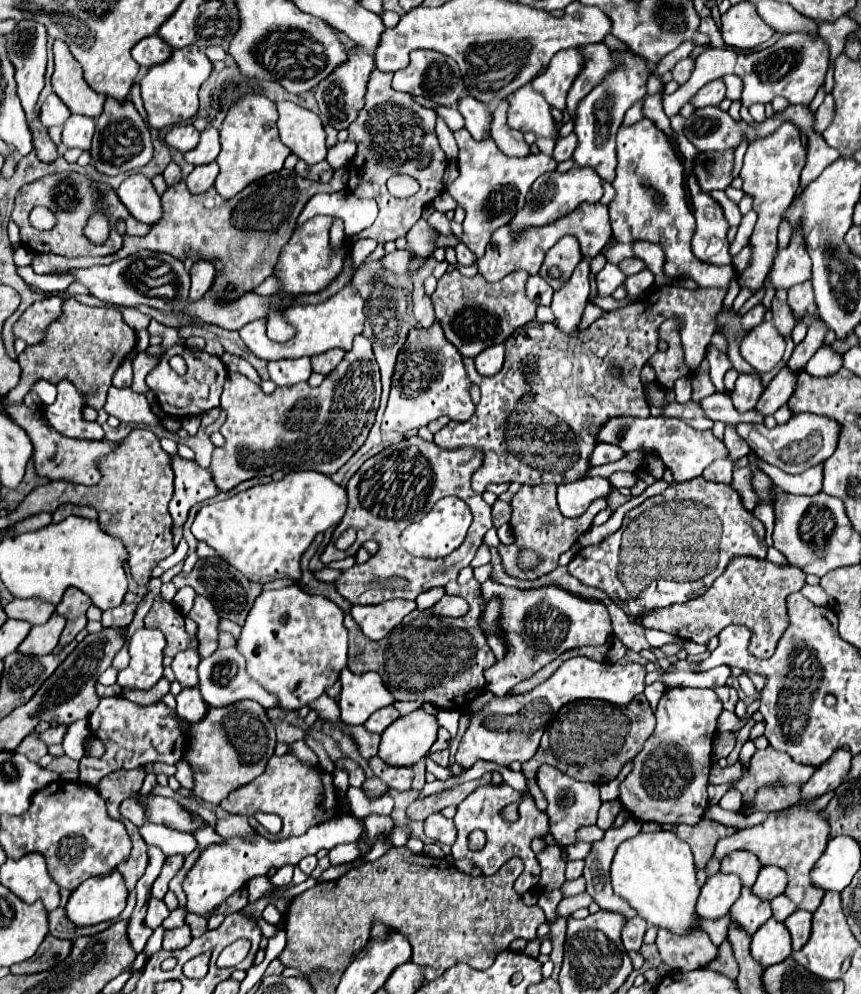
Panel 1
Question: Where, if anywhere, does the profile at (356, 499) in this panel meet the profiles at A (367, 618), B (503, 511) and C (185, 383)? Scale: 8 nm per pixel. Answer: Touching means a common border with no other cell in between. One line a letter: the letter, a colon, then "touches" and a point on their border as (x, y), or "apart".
A: touches (396, 598)
B: touches (491, 516)
C: apart

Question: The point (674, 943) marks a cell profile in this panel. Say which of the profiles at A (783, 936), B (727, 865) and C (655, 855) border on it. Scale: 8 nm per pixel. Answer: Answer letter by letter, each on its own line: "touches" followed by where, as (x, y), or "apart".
A: apart
B: apart
C: touches (677, 933)

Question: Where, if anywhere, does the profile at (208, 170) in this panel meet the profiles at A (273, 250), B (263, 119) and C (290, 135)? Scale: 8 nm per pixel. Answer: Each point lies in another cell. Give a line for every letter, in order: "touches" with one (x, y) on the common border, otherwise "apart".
A: touches (188, 187)
B: touches (218, 172)
C: apart

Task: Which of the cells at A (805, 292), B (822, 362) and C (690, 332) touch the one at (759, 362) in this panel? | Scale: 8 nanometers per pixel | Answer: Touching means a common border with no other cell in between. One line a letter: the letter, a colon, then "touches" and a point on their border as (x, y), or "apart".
A: apart
B: apart
C: apart

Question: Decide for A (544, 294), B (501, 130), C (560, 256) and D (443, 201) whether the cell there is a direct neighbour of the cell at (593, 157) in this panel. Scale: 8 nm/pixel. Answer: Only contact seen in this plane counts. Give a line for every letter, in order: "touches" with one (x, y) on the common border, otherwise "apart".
A: apart
B: apart
C: apart
D: apart

